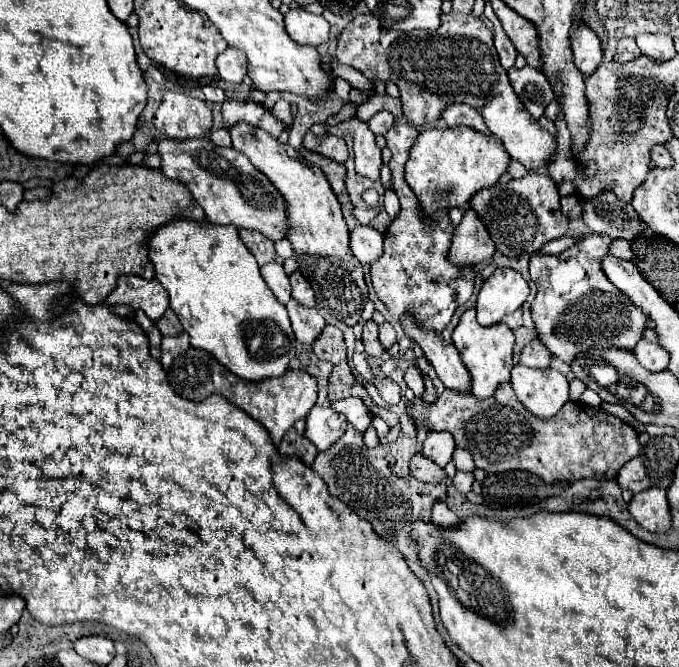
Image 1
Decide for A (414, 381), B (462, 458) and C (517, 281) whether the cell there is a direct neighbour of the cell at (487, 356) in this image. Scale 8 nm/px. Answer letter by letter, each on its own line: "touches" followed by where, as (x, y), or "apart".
A: apart
B: apart
C: touches (484, 325)

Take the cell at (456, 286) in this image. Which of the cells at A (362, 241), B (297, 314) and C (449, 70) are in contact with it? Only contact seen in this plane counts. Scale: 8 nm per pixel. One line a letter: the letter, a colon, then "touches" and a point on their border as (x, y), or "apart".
A: touches (382, 250)
B: apart
C: touches (411, 123)

